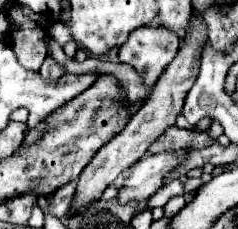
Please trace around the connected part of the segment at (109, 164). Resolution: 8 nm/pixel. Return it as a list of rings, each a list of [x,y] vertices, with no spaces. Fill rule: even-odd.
[[[192,16],[192,36],[188,36],[188,44],[180,46],[176,60],[172,60],[172,64],[168,64],[168,68],[164,70],[164,76],[160,76],[160,80],[156,82],[156,88],[152,90],[152,96],[132,116],[132,120],[126,124],[126,128],[120,134],[116,134],[108,144],[104,144],[96,152],[96,156],[88,162],[88,166],[82,170],[82,174],[78,178],[76,200],[70,208],[70,212],[78,212],[92,200],[98,200],[102,196],[102,190],[106,186],[110,186],[110,182],[120,172],[124,172],[132,164],[136,164],[148,152],[150,144],[156,138],[160,138],[160,134],[164,134],[168,126],[172,126],[176,122],[176,116],[182,112],[182,106],[184,106],[184,96],[192,88],[192,80],[196,80],[196,58],[200,60],[200,40],[206,40],[206,38],[208,36],[204,32],[204,24],[200,24],[200,20],[196,20],[196,16]]]

